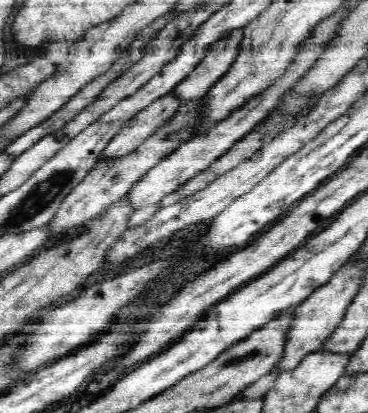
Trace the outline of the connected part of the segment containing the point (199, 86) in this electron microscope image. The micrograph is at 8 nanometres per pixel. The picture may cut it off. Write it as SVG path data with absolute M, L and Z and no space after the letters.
M243 26L232 29L218 41L212 42L204 59L174 89L180 104L193 98L204 98L207 91L218 81L240 53L243 40Z

